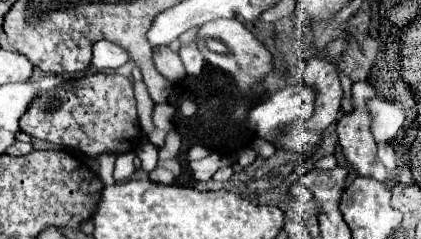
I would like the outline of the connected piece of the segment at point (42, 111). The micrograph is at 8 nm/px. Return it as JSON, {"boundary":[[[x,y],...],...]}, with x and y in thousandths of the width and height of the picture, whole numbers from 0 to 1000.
{"boundary":[[[242,301],[238,310],[204,310],[195,326],[166,335],[162,351],[152,343],[133,377],[100,385],[71,427],[62,477],[52,477],[52,494],[48,494],[48,544],[76,577],[143,603],[152,619],[166,619],[166,628],[190,636],[214,661],[238,653],[242,636],[271,636],[271,644],[309,636],[314,594],[328,577],[328,552],[333,552],[314,343],[285,310],[242,310]]]}

